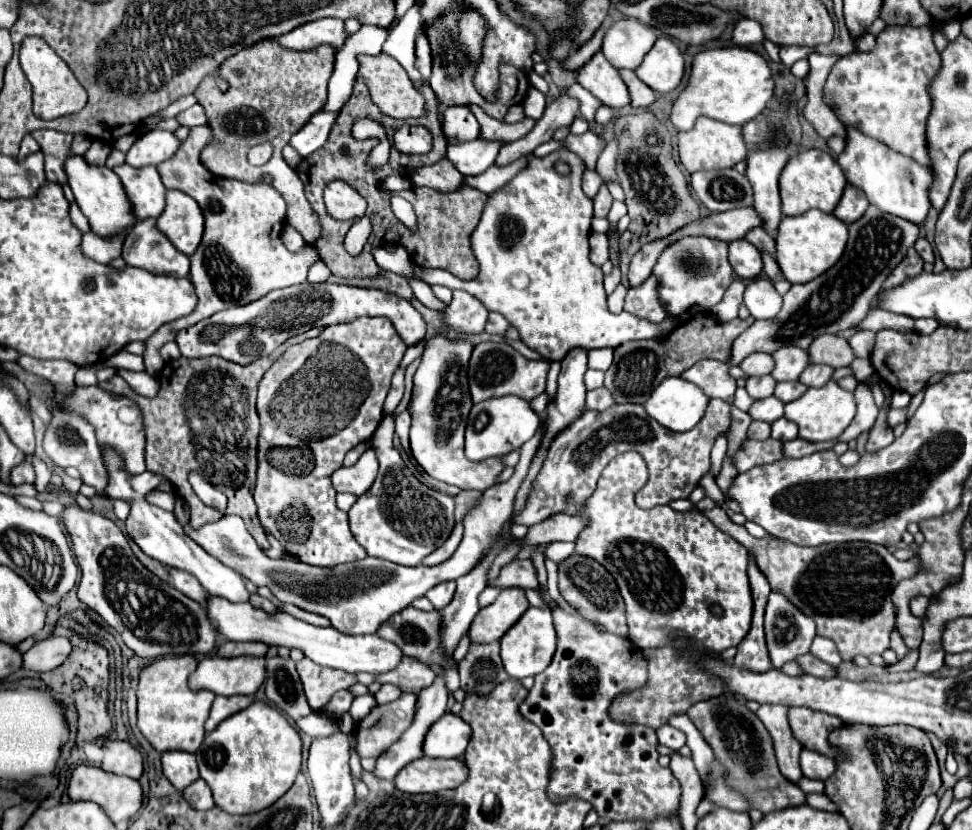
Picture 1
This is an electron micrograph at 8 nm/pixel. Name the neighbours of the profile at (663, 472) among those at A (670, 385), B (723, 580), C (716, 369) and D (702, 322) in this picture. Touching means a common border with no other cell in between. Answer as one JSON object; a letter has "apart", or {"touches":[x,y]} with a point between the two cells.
{"A":{"touches":[671,429]},"B":{"touches":[636,492]},"C":{"touches":[721,399]},"D":{"touches":[629,402]}}

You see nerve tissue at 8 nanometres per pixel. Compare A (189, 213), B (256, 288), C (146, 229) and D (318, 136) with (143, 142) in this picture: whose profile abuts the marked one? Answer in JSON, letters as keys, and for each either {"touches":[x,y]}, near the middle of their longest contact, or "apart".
{"A":"apart","B":{"touches":[171,157]},"C":"apart","D":"apart"}

